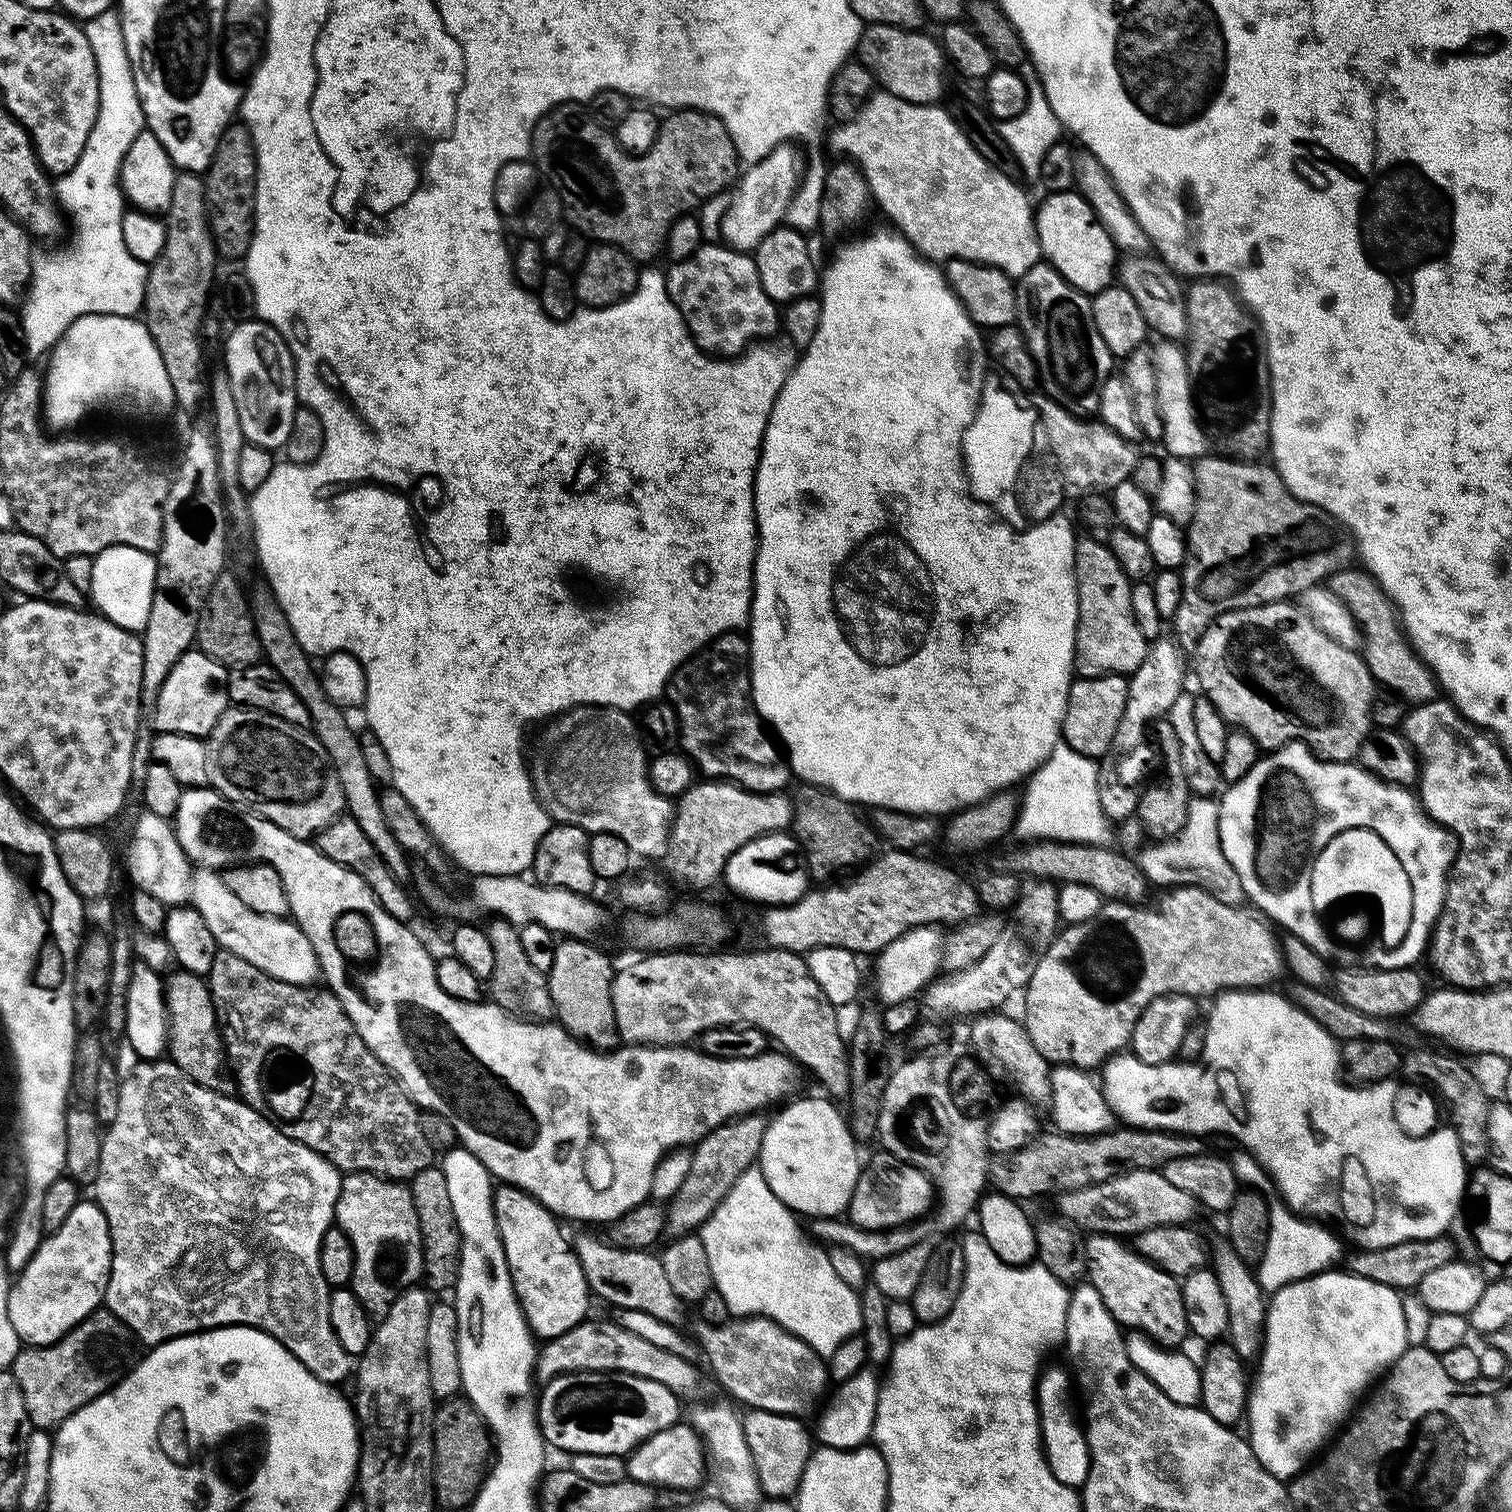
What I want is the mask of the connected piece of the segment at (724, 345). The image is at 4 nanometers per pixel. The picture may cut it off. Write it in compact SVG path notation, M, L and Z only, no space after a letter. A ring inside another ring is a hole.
M723 242L701 243L685 260L678 260L668 264L664 272L664 288L669 294L675 293L676 284L752 284L753 292L760 300L692 300L686 307L684 325L696 341L702 352L707 352L717 358L735 358L745 351L753 342L764 342L772 336L782 324L782 316L778 306L762 290L762 278L758 278L758 266L749 253L739 252L729 248Z

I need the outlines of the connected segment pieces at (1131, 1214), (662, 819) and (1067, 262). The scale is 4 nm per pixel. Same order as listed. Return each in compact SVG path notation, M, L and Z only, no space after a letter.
M1129 1167L1101 1184L1091 1184L1087 1188L1059 1193L1058 1200L1061 1212L1059 1215L1065 1221L1089 1233L1092 1231L1092 1234L1121 1238L1134 1238L1154 1226L1187 1225L1191 1221L1188 1219L1198 1211L1193 1196L1186 1194L1186 1190L1178 1190L1178 1186L1166 1182L1163 1171L1154 1168Z
M586 704L570 708L553 716L543 725L536 736L536 745L531 745L530 775L532 789L540 804L548 811L553 821L573 824L586 833L609 832L618 834L622 842L637 857L660 856L666 852L668 834L674 815L674 804L667 796L657 792L648 778L649 753L641 737L637 721L632 720L622 708L610 708L602 704Z
M1069 190L1067 192L1054 192L1043 197L1045 200L1038 204L1038 207L1035 209L1034 215L1036 218L1036 237L1038 238L1038 242L1040 243L1040 250L1043 256L1043 259L1047 261L1047 263L1051 264L1052 267L1058 270L1058 274L1062 274L1062 278L1068 284L1073 284L1078 291L1087 292L1089 294L1095 294L1102 289L1108 287L1109 284L1113 283L1114 273L1118 268L1118 249L1115 244L1112 243L1112 239L1110 238L1110 234L1106 234L1106 230L1102 225L1100 225L1100 219L1096 217L1094 214L1094 210L1089 206L1084 199L1080 197L1079 192L1075 190Z

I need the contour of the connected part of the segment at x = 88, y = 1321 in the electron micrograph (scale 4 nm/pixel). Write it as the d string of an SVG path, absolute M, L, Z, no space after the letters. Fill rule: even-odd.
M101 1306L58 1342L21 1347L20 1355L12 1360L10 1371L21 1383L29 1425L33 1429L55 1430L70 1414L120 1383L138 1363L138 1354L130 1354L128 1348L132 1336L130 1329L121 1326L111 1310ZM92 1332L112 1332L108 1340L113 1345L95 1340Z

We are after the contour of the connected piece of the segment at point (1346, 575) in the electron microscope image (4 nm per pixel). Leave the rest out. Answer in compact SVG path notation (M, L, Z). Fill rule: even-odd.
M1360 566L1344 568L1326 580L1326 587L1340 599L1363 632L1362 655L1372 679L1381 689L1395 694L1405 705L1415 706L1437 699L1438 685L1431 668L1421 660L1404 635L1404 626L1391 598L1380 588L1372 573Z

